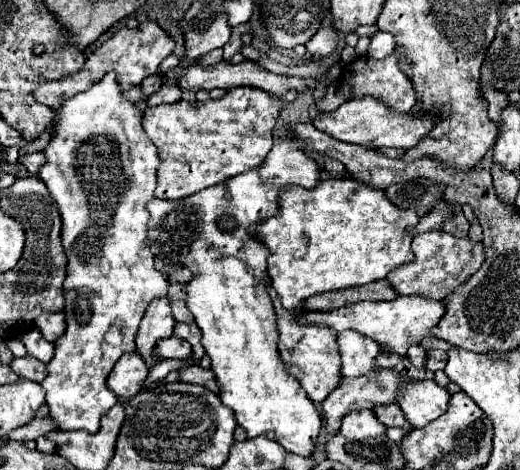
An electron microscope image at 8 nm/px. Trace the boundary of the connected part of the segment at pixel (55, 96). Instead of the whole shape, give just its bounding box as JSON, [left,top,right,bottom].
[36,23,174,109]

